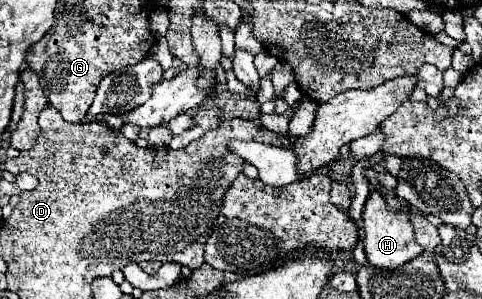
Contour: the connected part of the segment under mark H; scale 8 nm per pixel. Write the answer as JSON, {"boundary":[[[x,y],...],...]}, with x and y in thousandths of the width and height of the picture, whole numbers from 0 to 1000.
{"boundary":[[[768,639],[768,659],[755,686],[755,712],[751,712],[751,759],[755,759],[755,839],[763,860],[763,886],[768,893],[784,893],[784,900],[826,900],[834,886],[842,886],[846,873],[863,866],[867,853],[876,853],[871,819],[859,806],[859,773],[855,773],[855,746],[846,732],[842,712],[817,712],[801,692],[797,659],[784,639]]]}

